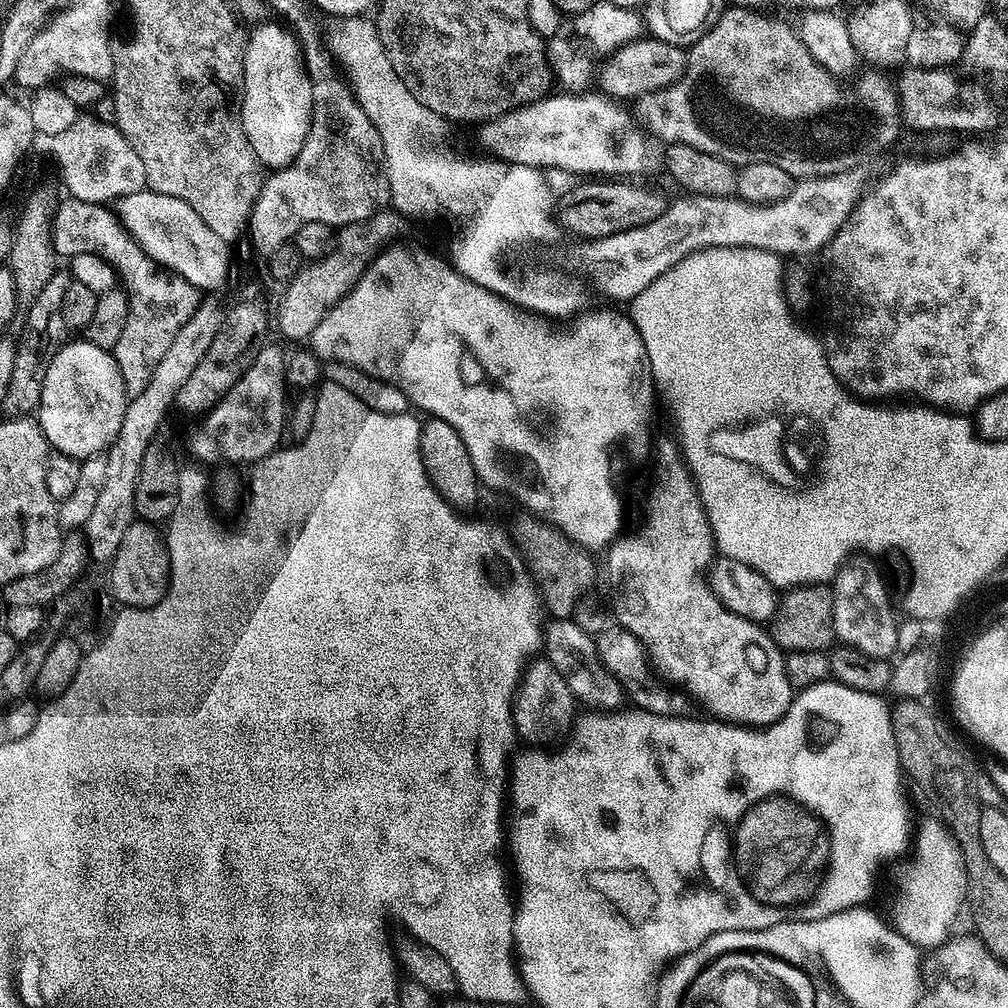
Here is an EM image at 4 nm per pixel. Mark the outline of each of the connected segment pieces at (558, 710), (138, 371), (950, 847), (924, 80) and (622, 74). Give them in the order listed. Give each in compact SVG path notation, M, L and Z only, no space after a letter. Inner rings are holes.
M546 658L534 660L525 667L516 694L512 697L512 722L521 741L548 744L548 741L556 740L560 735L563 737L573 727L578 701L572 695L568 679L550 661Z
M65 199L52 219L52 241L57 257L71 258L82 254L98 254L116 272L117 281L128 295L126 326L118 338L114 355L122 374L124 391L129 397L137 396L150 382L152 368L158 366L166 346L174 342L174 334L186 326L186 318L202 303L202 292L193 288L186 278L157 266L138 246L138 242L120 221L111 207L103 204Z
M943 819L924 820L914 832L916 857L896 872L896 897L892 900L890 926L914 947L931 950L950 939L952 923L960 916L968 898L966 862L962 850Z
M905 67L895 81L901 121L920 132L994 131L1000 124L1000 112L991 94L980 84L959 80L952 72L948 68Z
M655 38L632 40L601 63L598 69L598 88L603 95L617 101L635 101L636 97L662 90L684 74L686 52L681 45L662 42Z

